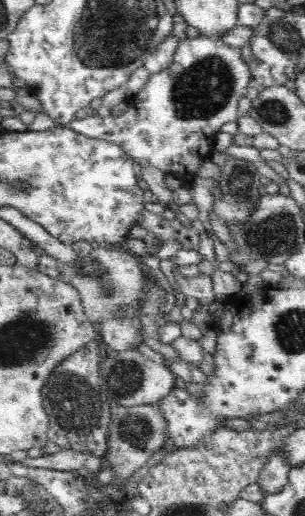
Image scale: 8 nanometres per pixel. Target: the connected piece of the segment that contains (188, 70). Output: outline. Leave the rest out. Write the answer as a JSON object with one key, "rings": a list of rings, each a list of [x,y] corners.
{"rings":[[[201,35],[197,38],[179,41],[174,62],[156,74],[150,74],[146,86],[136,94],[126,99],[127,110],[118,117],[113,114],[101,117],[100,115],[74,118],[66,127],[83,134],[88,138],[106,140],[124,149],[124,152],[134,161],[159,168],[162,172],[174,174],[182,184],[194,181],[200,176],[202,162],[216,160],[216,134],[220,127],[238,118],[238,102],[246,96],[246,88],[251,81],[247,72],[246,63],[241,59],[238,49],[226,46],[220,38]]]}

